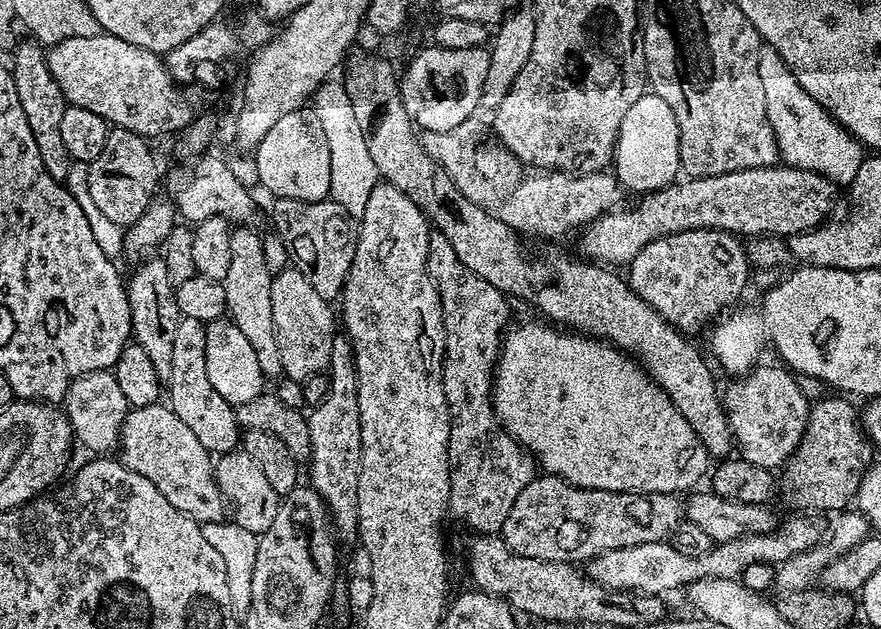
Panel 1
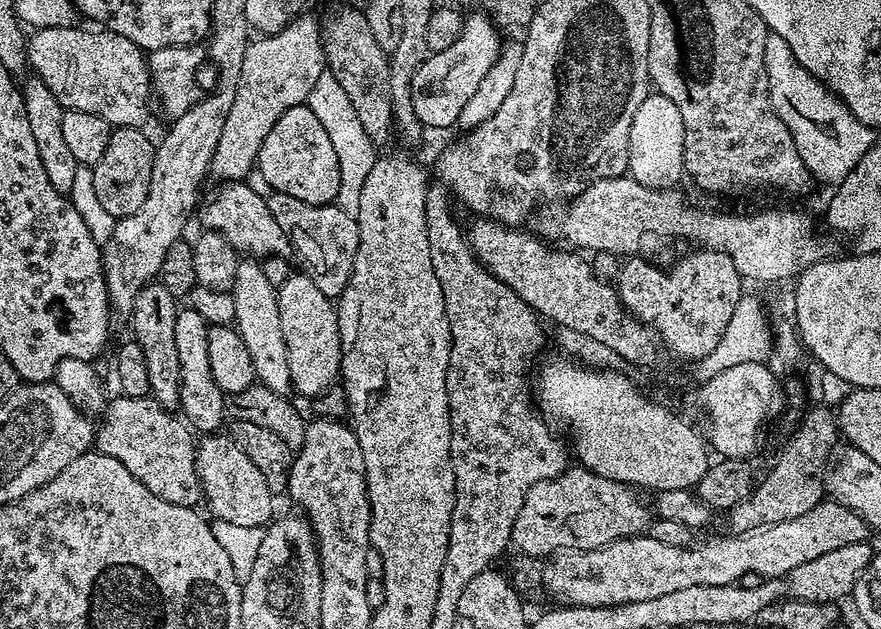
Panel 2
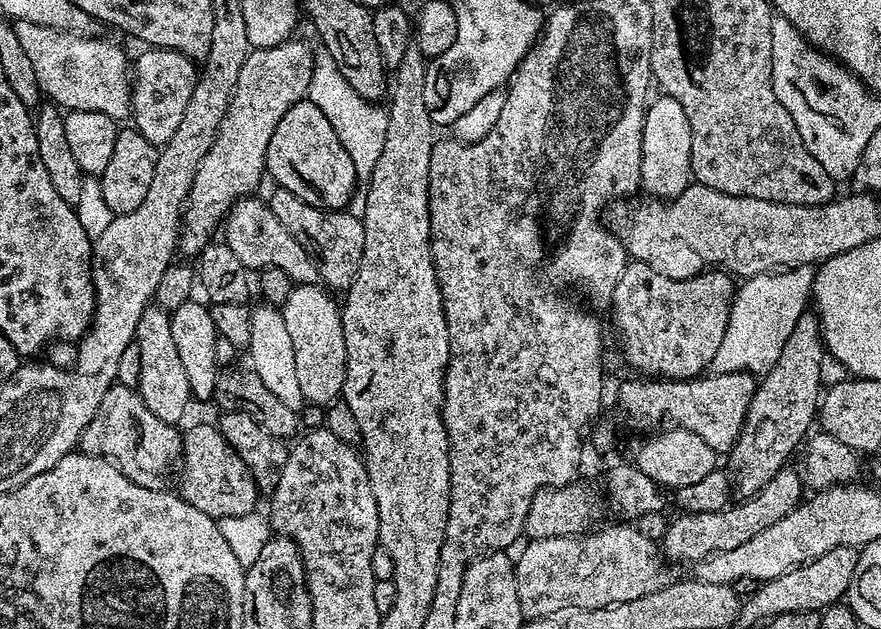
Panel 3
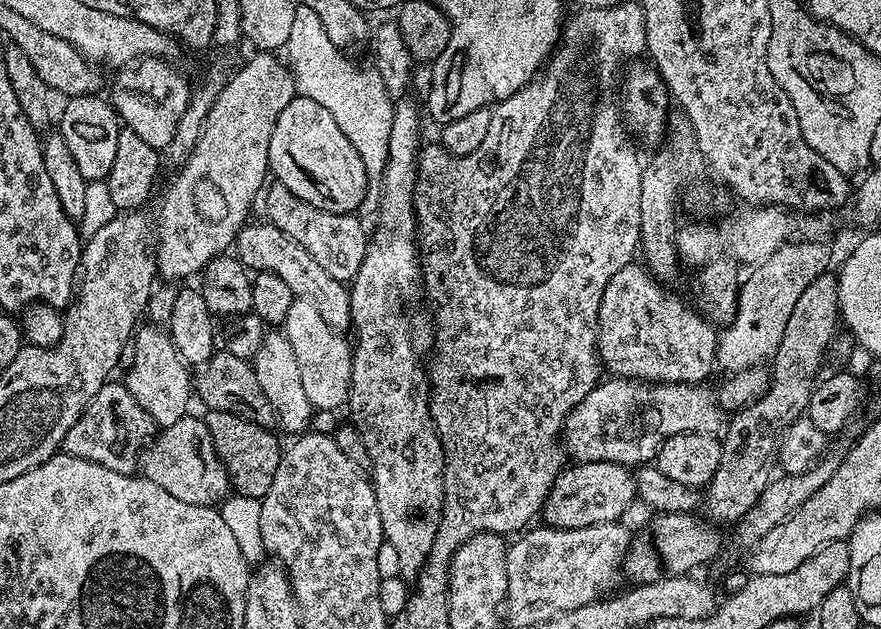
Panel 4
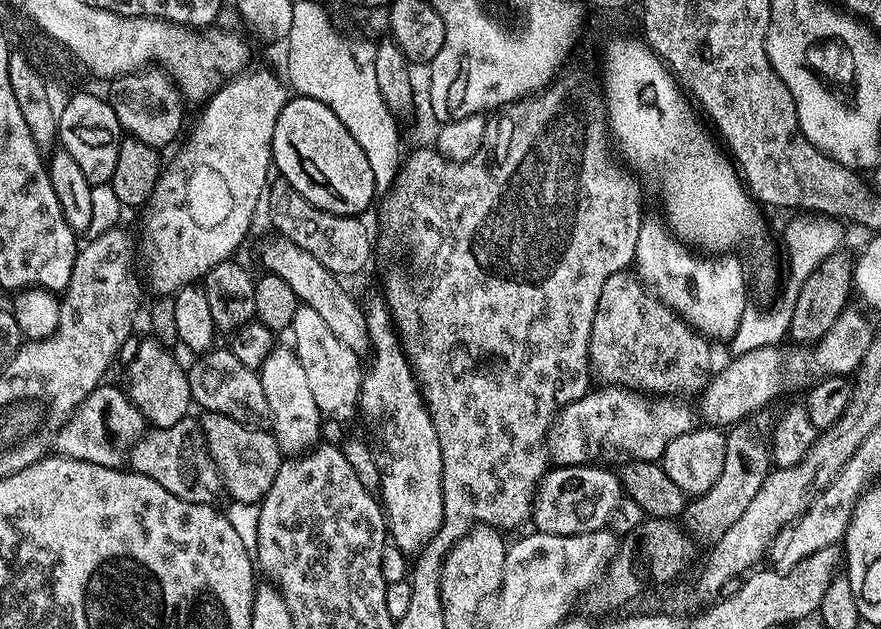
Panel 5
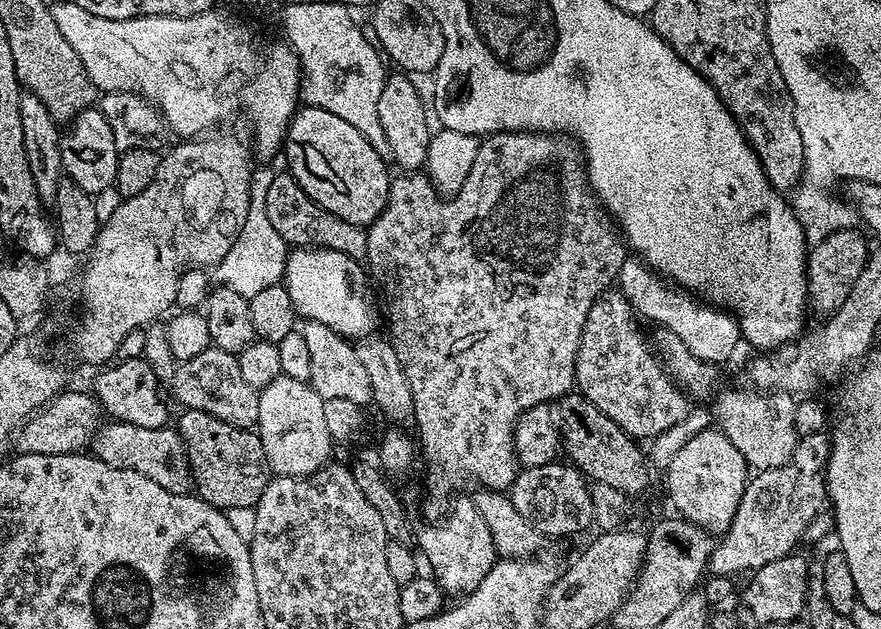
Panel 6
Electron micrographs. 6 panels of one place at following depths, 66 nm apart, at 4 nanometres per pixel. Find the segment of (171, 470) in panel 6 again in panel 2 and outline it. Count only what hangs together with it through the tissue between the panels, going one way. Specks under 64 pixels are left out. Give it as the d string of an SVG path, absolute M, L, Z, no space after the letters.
M204 434L196 446L196 469L200 479L203 503L215 519L235 522L237 526L264 528L273 519L272 500L274 493L266 486L266 478L250 457L232 440L231 435Z

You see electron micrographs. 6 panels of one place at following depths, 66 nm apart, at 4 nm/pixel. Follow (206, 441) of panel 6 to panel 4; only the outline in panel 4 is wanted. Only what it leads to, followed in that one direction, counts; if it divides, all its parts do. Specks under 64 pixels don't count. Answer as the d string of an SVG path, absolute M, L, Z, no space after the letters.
M209 411L207 415L203 421L210 430L218 458L228 472L231 487L241 496L263 500L266 490L270 490L270 482L274 482L274 470L278 470L282 451L275 431L258 426L238 414Z

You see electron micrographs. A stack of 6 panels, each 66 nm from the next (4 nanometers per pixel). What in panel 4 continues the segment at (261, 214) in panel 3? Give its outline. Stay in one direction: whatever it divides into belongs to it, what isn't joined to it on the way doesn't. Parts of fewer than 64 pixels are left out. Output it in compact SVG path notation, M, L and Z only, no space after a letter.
M267 222L245 224L236 235L234 252L246 269L278 274L278 278L284 279L286 286L290 286L293 297L312 300L318 306L318 314L326 318L330 327L344 330L344 327L347 329L351 325L349 285L338 278L330 278L330 274L322 270L321 264L307 250L302 250L294 238L278 230L278 226Z

